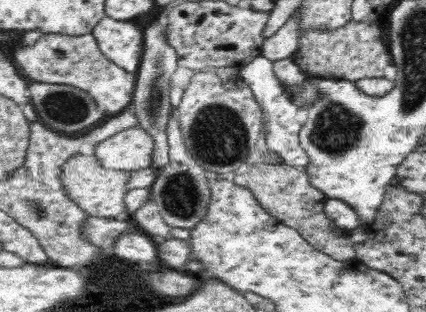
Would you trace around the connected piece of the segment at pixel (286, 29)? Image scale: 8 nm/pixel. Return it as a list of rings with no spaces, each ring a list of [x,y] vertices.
[[[298,19],[287,20],[273,37],[265,39],[263,46],[260,48],[261,56],[271,60],[273,63],[290,59],[299,47],[300,32],[297,30]]]

